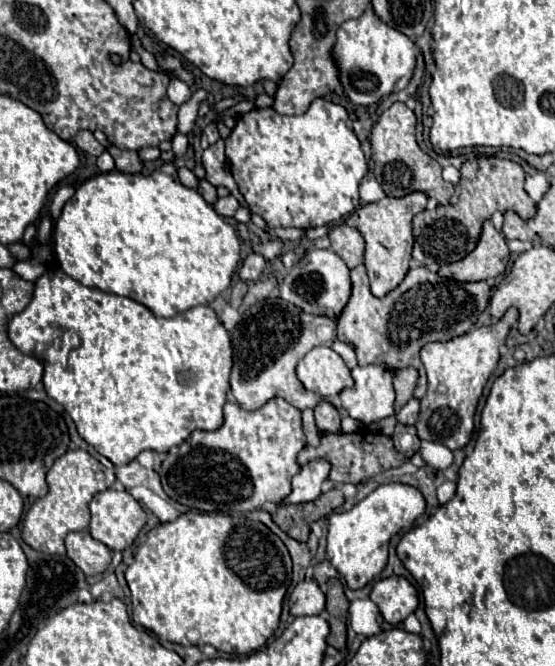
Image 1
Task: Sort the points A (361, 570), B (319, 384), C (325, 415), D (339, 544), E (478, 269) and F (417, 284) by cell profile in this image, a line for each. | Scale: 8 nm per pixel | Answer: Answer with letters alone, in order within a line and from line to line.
A D
B
C
E
F

